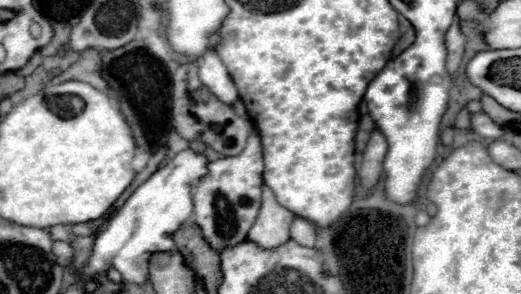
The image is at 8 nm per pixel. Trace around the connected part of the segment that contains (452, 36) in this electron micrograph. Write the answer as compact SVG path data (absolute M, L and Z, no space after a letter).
M456 16L454 24L450 26L448 34L446 34L446 46L448 46L448 62L446 62L446 68L450 74L454 74L460 66L460 60L464 56L464 44L466 44L466 38L464 34L460 32L460 18Z

